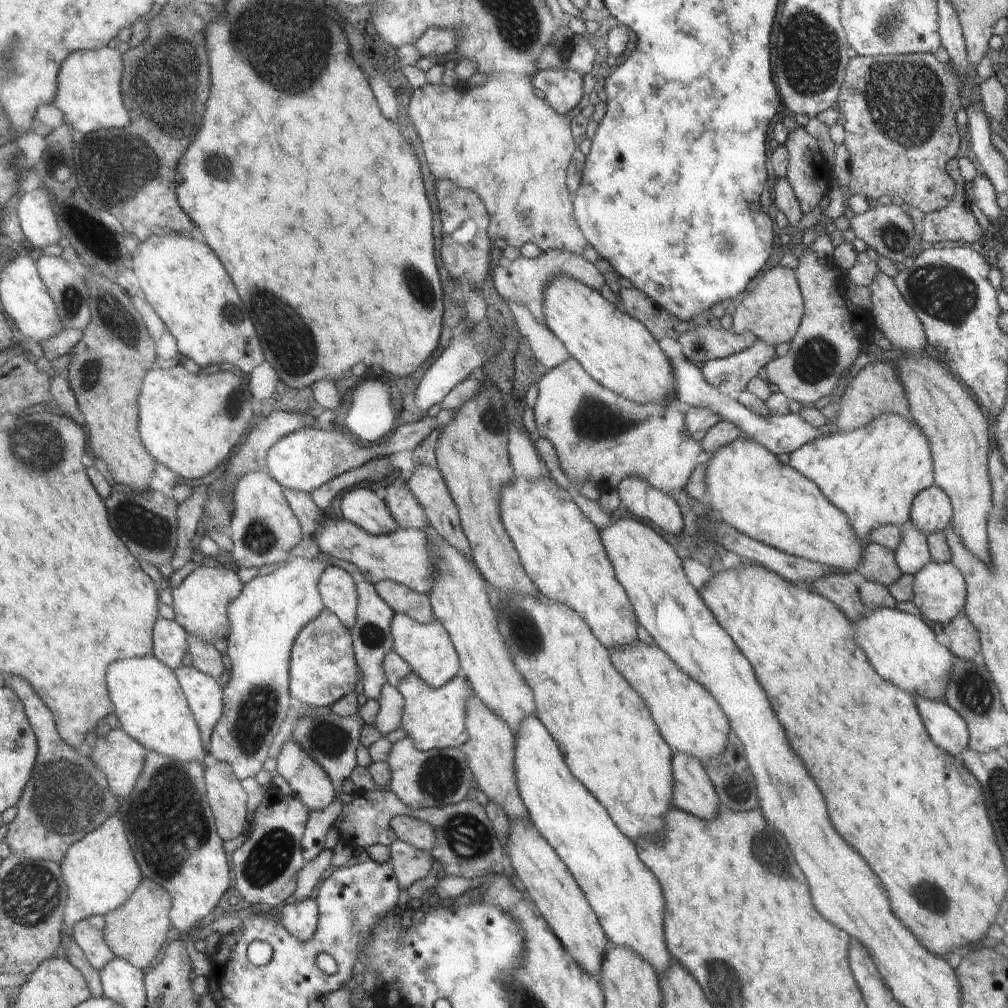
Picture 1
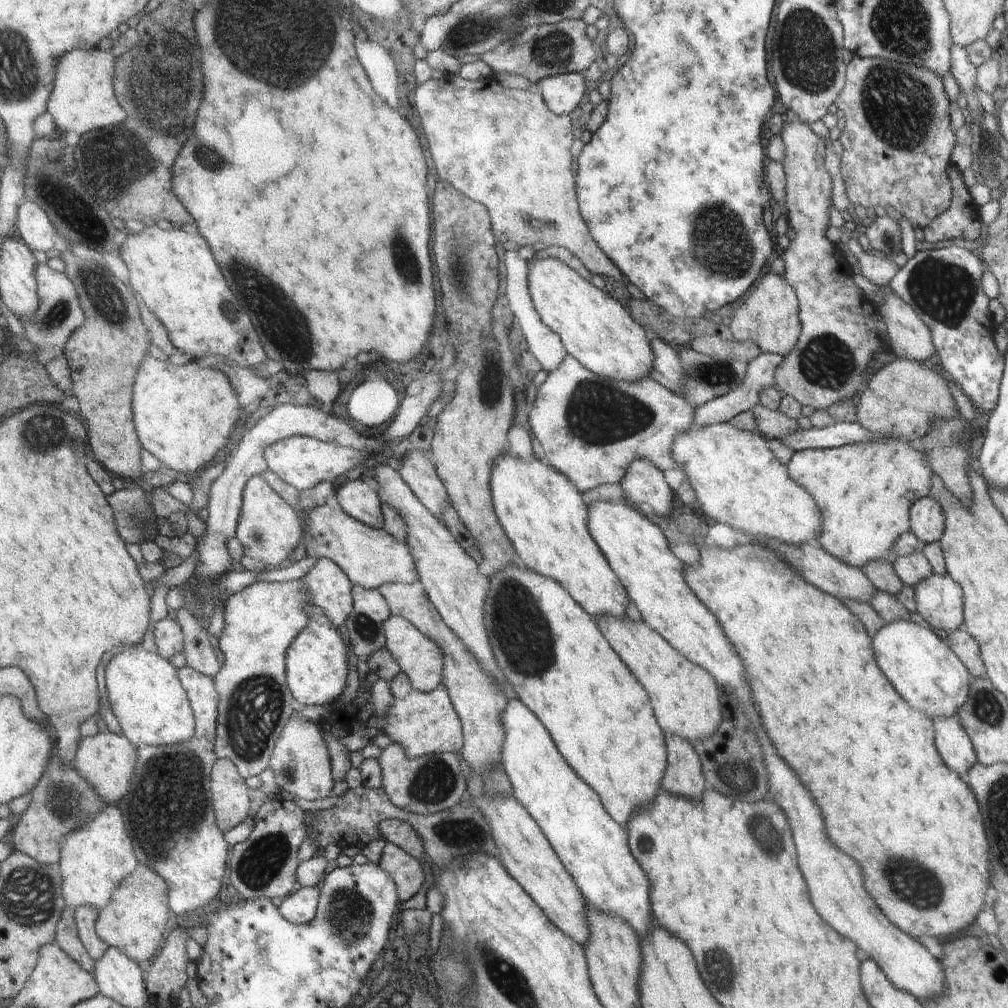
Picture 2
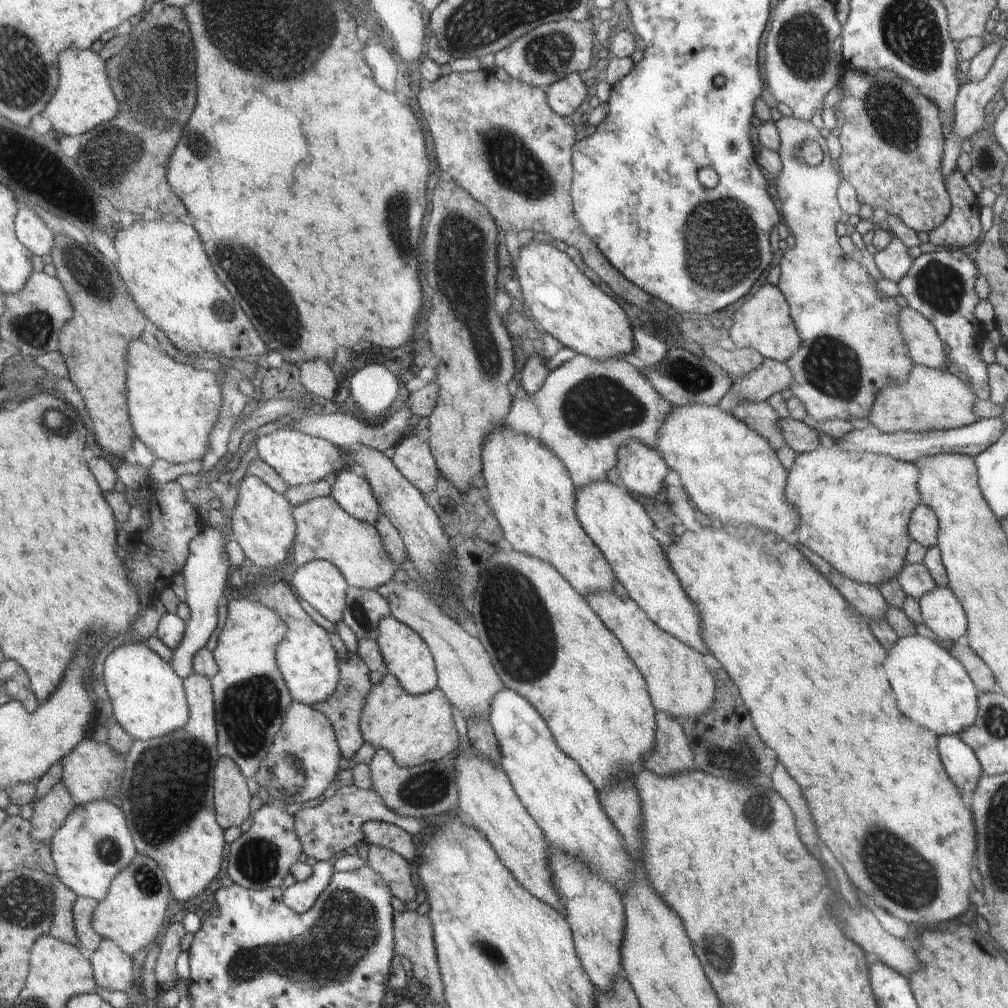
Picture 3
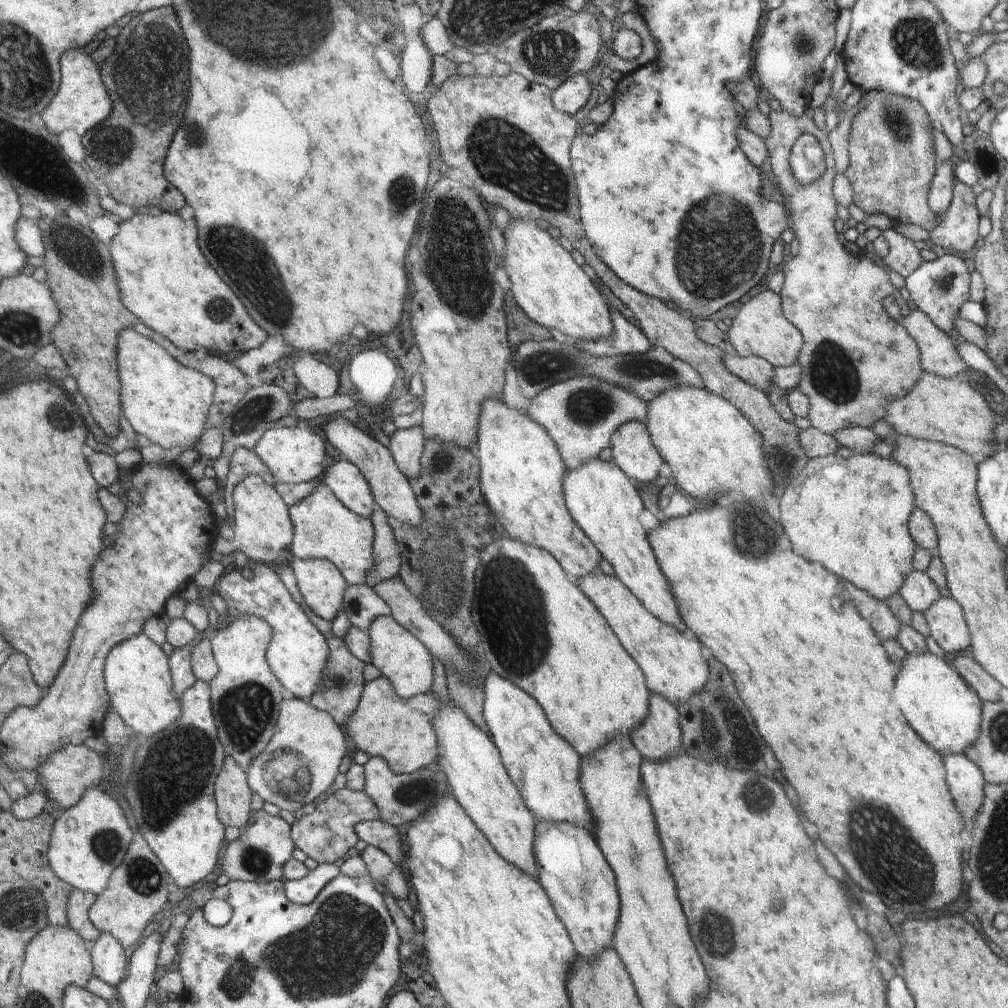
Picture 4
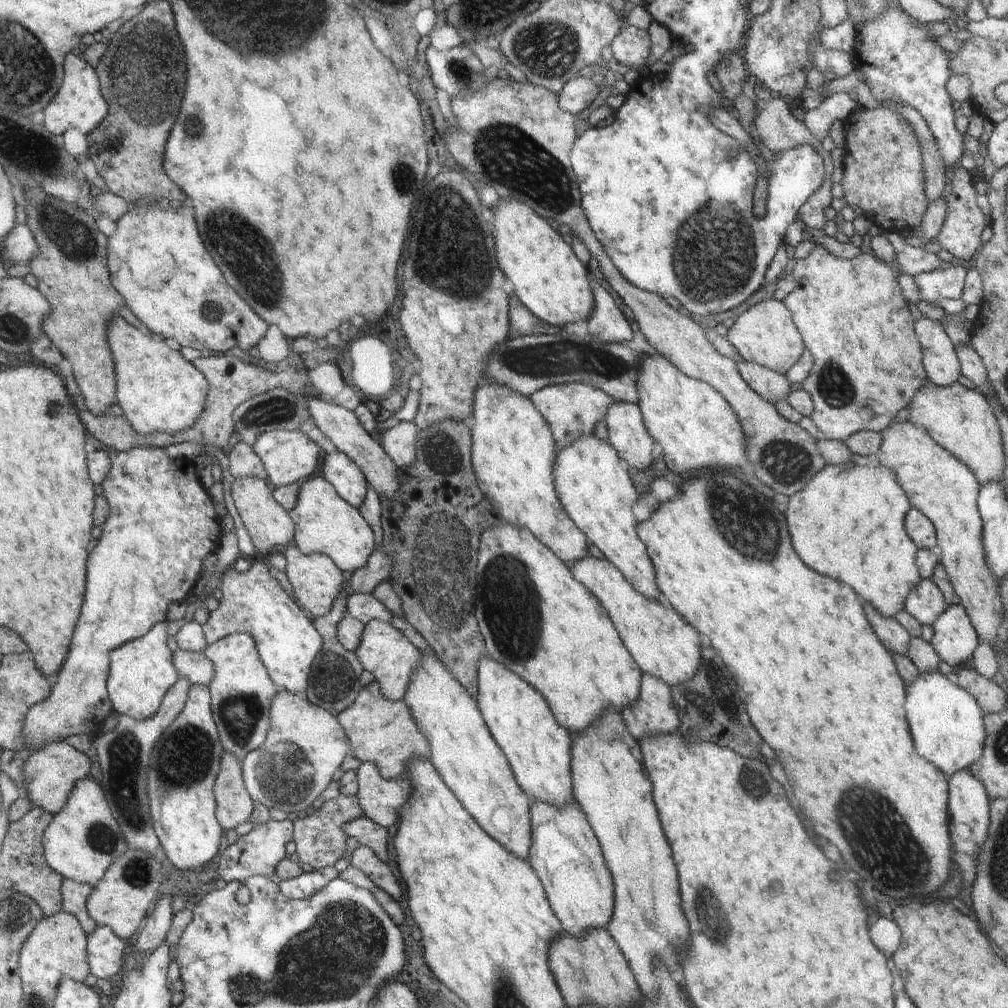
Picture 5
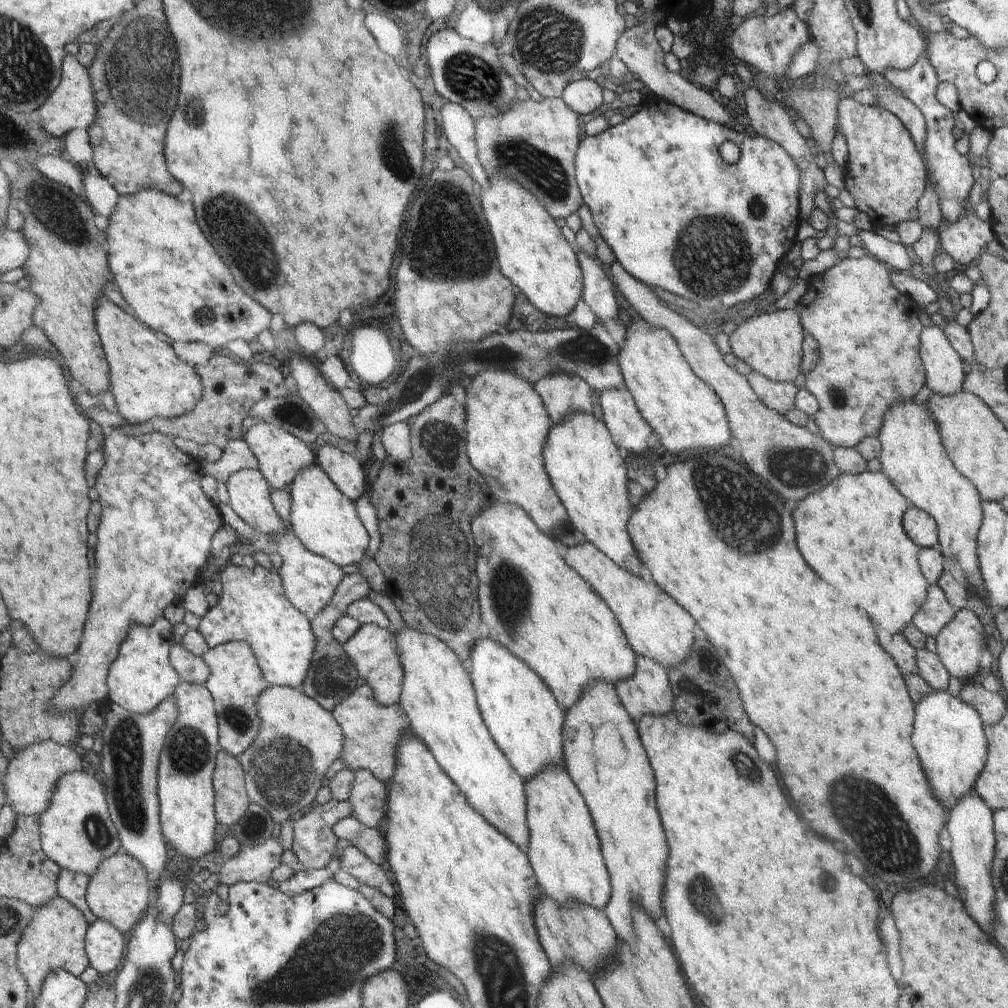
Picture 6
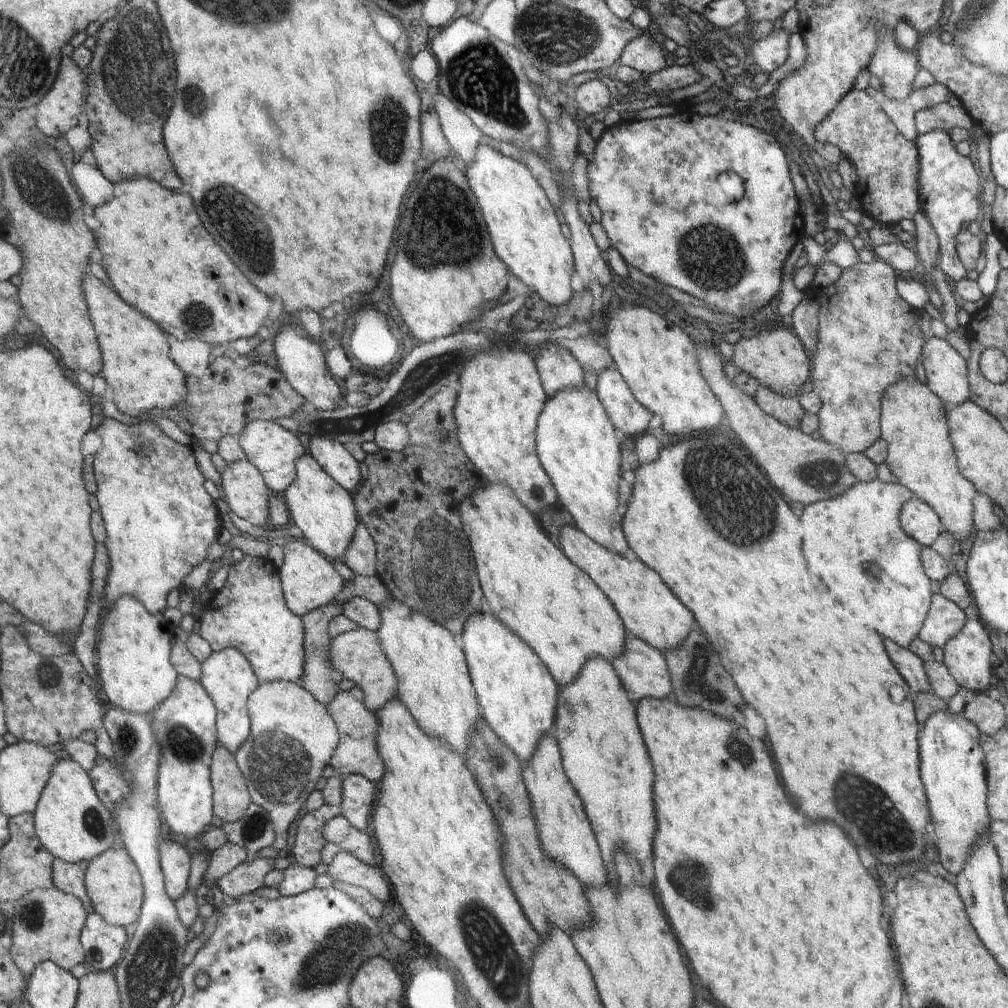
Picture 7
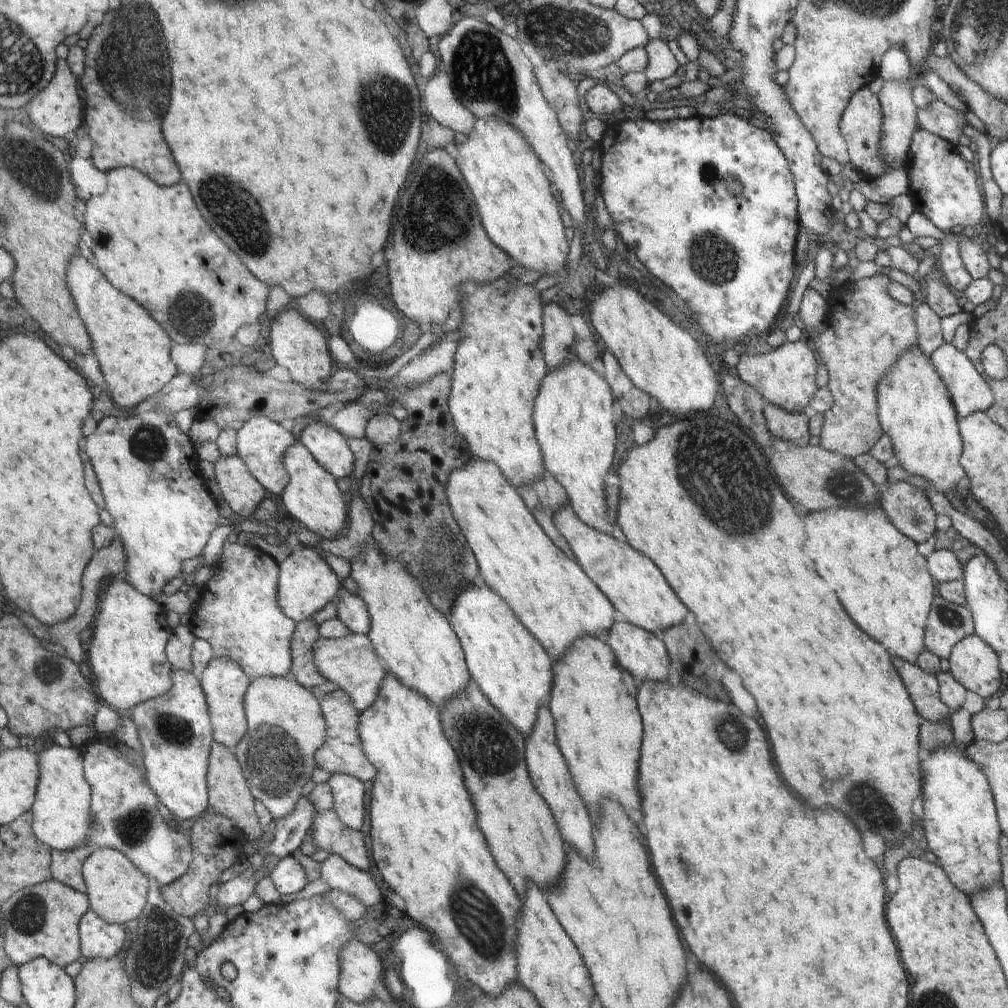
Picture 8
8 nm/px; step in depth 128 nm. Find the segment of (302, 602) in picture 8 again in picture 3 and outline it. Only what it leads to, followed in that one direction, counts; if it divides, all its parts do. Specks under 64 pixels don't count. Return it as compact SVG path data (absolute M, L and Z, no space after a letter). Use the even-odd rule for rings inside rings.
M314 559L294 570L291 584L296 594L318 610L326 620L335 625L343 621L349 585L337 565L327 560Z

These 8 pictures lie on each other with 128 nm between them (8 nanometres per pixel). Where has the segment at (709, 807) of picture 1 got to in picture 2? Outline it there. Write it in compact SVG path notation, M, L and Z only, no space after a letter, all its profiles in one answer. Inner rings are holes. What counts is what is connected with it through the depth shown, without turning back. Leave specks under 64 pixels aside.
M665 736L669 764L662 776L661 788L688 800L700 800L708 784L696 749L682 736Z

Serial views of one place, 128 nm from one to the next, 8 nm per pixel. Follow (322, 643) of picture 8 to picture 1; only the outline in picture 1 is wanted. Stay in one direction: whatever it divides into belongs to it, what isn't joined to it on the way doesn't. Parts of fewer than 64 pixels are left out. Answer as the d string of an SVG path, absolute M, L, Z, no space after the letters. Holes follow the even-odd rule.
M396 613L392 622L393 651L410 664L413 672L430 688L444 687L446 683L460 674L460 657L457 649L454 648L453 641L450 640L449 632L434 619L430 624L420 624L408 614Z

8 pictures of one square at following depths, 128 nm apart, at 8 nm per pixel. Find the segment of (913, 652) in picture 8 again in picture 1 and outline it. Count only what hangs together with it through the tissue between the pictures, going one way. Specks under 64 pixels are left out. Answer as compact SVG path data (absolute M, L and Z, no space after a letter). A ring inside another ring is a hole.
M882 414L876 420L872 420L868 426L862 426L854 432L840 433L838 431L828 432L828 436L820 436L818 440L806 442L789 453L788 465L798 469L802 476L809 477L818 485L822 494L844 512L850 520L850 526L858 540L862 540L865 547L870 547L868 540L870 534L884 526L901 527L912 519L913 500L925 488L932 487L936 483L936 474L933 472L933 453L929 440L922 434L922 429L913 422L904 420L896 414Z

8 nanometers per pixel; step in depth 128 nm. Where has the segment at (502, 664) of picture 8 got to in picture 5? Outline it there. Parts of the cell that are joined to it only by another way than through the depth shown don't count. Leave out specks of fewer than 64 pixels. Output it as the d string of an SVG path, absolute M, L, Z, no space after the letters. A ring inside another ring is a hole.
M482 660L478 670L477 706L489 732L496 738L512 766L514 777L532 800L544 800L546 804L562 808L576 802L572 790L572 754L570 734L557 724L553 712L548 710L545 698L532 685L521 680L504 665L491 660Z

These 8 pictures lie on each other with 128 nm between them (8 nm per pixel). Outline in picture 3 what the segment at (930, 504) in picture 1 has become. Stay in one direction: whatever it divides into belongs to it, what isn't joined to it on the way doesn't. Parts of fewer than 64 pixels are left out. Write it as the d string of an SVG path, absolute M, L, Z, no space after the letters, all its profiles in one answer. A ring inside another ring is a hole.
M926 505L918 506L909 520L910 538L927 549L930 546L936 546L936 536L939 534L940 524L937 513L933 511L933 508L928 508Z

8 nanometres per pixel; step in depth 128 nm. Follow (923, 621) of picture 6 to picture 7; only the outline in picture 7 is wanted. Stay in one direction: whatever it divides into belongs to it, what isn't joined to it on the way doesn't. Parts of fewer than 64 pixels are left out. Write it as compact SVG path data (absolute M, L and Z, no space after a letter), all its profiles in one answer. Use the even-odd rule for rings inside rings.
M940 592L935 593L933 607L919 636L928 645L943 648L959 632L966 618L960 606L942 596Z

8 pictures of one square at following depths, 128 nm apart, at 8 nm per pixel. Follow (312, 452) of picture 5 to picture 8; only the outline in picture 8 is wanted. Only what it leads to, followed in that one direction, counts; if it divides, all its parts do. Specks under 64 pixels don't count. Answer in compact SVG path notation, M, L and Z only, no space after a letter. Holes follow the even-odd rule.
M256 416L246 420L238 430L238 456L242 456L242 460L246 460L246 464L250 464L250 468L254 468L254 476L258 476L258 480L266 487L268 492L272 494L284 494L284 488L288 484L289 476L282 464L286 450L294 444L294 436L284 430L280 423L272 422L272 419L266 416Z

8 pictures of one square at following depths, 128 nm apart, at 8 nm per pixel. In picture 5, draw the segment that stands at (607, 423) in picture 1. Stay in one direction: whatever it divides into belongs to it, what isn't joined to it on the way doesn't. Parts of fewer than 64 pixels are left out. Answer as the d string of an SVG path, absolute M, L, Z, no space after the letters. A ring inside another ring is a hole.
M585 383L551 385L538 390L529 400L548 422L553 437L556 438L557 446L562 447L578 441L583 435L594 435L596 425L606 420L610 406L614 402L620 402L602 389Z

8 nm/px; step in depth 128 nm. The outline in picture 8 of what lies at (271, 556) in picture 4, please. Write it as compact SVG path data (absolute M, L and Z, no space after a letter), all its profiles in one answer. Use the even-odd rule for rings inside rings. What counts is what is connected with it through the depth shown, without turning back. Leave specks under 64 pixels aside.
M221 456L215 463L216 480L221 487L223 499L232 508L237 519L247 519L266 496L261 481L256 480L242 459Z

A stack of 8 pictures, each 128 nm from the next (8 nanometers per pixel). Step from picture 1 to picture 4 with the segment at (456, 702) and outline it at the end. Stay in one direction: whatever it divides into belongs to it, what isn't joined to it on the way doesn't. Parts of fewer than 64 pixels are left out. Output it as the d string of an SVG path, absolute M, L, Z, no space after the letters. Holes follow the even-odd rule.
M380 675L365 683L358 708L344 726L350 740L356 744L356 751L384 758L393 773L410 774L437 761L438 737L432 720L438 710L440 702L433 692L403 699L394 692L390 680Z

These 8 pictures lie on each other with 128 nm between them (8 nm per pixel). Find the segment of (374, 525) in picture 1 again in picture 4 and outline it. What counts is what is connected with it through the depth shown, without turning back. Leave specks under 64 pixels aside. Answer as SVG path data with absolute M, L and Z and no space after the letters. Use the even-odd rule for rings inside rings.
M341 457L332 460L323 484L326 484L334 496L358 516L370 518L374 510L374 499L368 483L364 480L364 473L349 460Z

